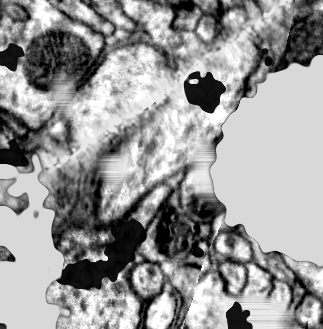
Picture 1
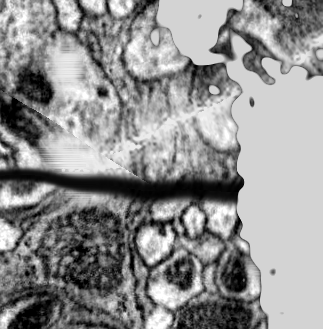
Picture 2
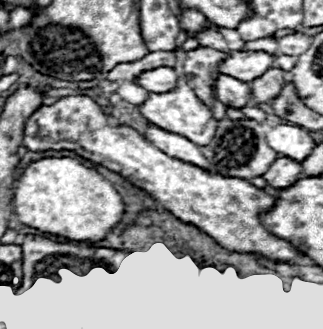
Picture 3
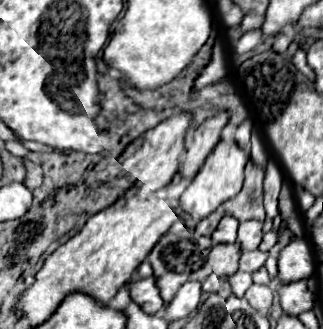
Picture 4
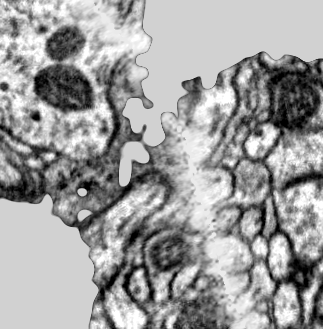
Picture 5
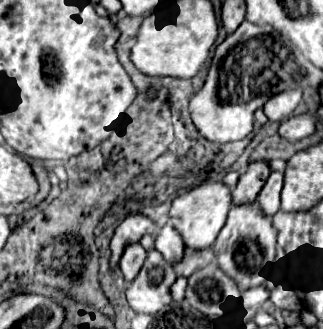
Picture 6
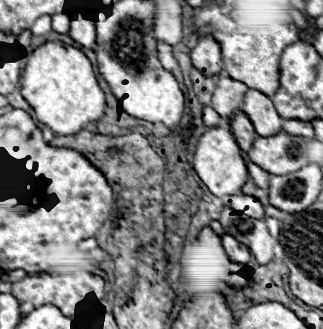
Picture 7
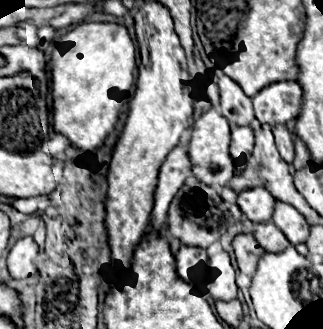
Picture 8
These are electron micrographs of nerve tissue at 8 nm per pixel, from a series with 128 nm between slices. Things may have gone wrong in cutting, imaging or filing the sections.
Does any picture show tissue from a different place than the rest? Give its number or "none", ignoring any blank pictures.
none

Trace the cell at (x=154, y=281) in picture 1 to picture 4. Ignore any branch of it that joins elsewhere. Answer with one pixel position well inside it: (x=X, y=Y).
(x=145, y=292)

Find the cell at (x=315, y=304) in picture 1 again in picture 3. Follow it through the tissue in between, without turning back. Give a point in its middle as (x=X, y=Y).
(x=320, y=5)

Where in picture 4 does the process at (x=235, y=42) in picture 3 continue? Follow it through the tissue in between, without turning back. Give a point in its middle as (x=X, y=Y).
(x=252, y=261)

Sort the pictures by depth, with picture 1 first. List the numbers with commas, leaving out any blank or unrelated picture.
1, 8, 3, 4, 5, 7, 6, 2

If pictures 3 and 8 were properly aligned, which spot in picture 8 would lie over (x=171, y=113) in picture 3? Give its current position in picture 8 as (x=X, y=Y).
(x=217, y=146)

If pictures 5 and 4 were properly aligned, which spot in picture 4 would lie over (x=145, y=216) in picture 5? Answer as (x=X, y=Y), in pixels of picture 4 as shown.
(x=160, y=222)

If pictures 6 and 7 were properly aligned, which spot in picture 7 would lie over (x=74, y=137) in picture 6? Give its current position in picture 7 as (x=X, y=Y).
(x=87, y=207)

